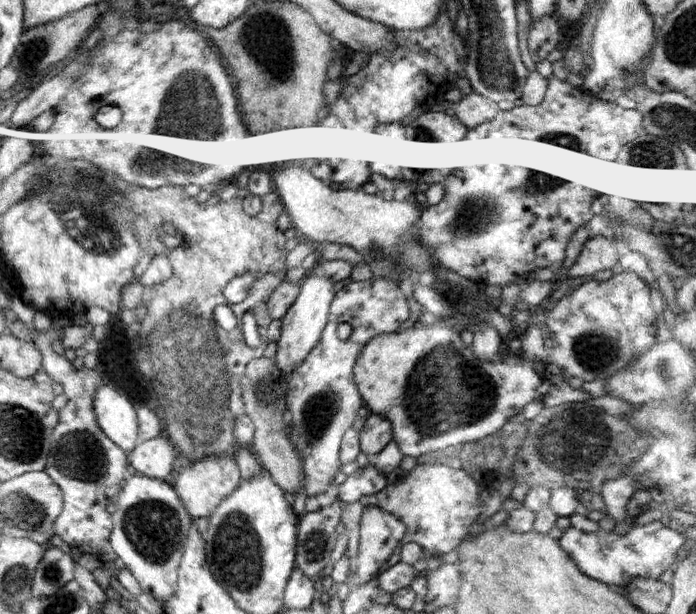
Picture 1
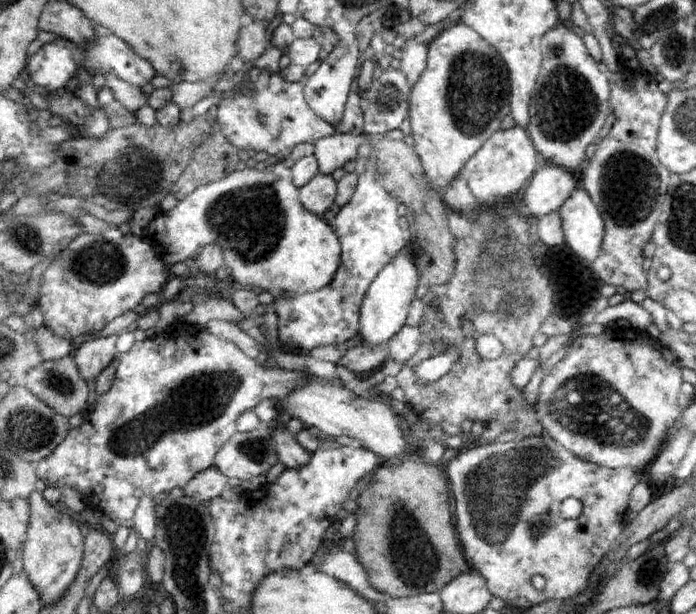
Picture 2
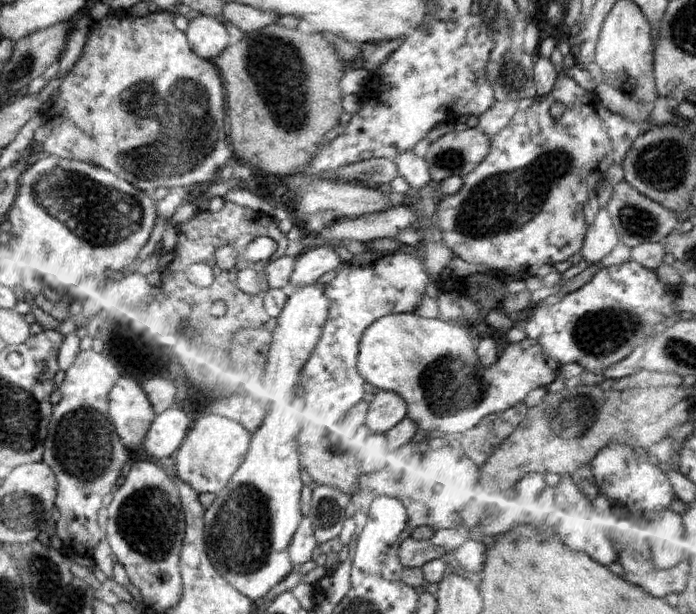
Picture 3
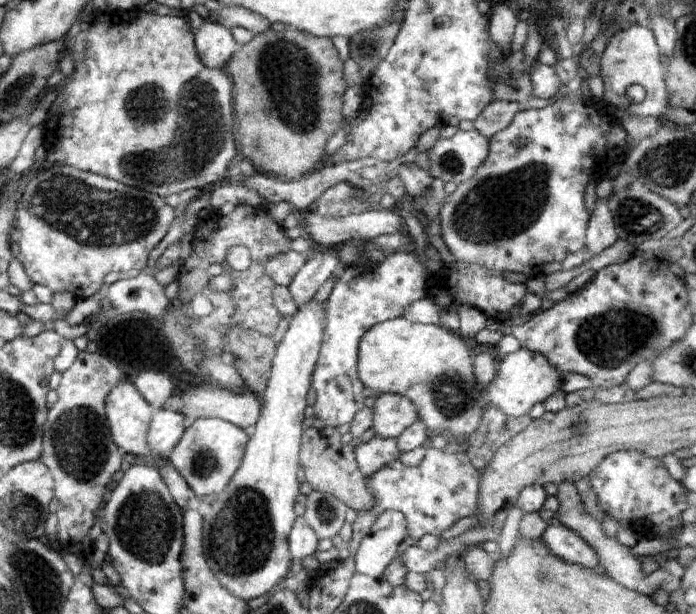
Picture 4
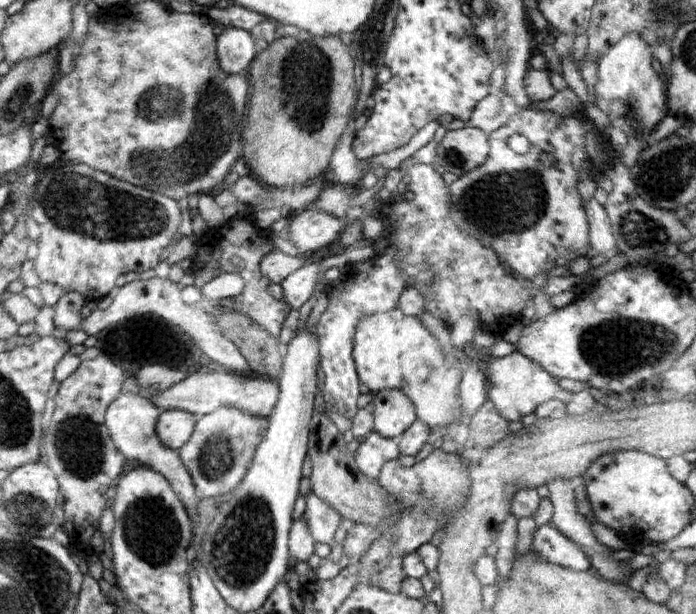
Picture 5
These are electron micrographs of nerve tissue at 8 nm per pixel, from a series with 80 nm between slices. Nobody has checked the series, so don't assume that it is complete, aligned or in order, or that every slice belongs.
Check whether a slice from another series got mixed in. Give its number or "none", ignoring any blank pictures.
none

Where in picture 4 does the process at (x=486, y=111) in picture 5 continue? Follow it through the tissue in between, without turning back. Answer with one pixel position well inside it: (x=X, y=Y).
(x=497, y=116)

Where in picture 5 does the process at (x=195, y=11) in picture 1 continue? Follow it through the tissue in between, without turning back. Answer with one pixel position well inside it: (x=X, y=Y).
(x=237, y=48)

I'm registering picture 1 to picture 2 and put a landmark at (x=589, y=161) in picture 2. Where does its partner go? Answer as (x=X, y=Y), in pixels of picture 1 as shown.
(x=124, y=480)

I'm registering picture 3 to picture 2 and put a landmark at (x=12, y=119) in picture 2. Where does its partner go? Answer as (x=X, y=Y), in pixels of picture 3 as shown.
(x=692, y=466)

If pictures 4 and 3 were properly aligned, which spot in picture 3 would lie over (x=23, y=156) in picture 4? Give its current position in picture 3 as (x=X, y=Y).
(x=18, y=148)

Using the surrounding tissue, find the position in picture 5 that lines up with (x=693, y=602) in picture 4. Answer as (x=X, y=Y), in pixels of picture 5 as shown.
(x=691, y=600)

